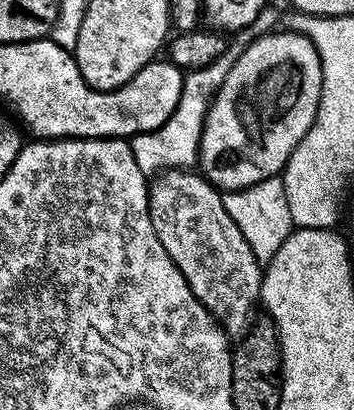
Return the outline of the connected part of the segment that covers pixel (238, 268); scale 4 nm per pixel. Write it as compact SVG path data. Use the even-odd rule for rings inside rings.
M175 169L159 174L150 189L150 216L152 225L172 261L184 273L192 293L212 312L223 331L231 340L241 341L250 334L256 322L254 314L260 311L264 267L258 263L256 254L248 245L240 226L229 216L219 188L201 174L193 175L190 169Z

